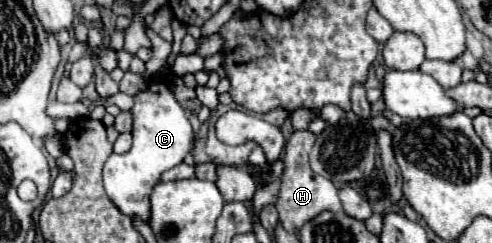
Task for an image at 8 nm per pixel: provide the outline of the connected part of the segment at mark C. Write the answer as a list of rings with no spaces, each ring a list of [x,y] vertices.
[[[151,79],[147,89],[135,95],[133,113],[133,147],[123,155],[111,155],[103,169],[103,185],[109,199],[117,209],[131,217],[149,223],[151,203],[149,195],[153,185],[159,183],[161,175],[175,165],[179,165],[193,145],[193,129],[177,99],[171,93],[171,87],[165,79]]]

